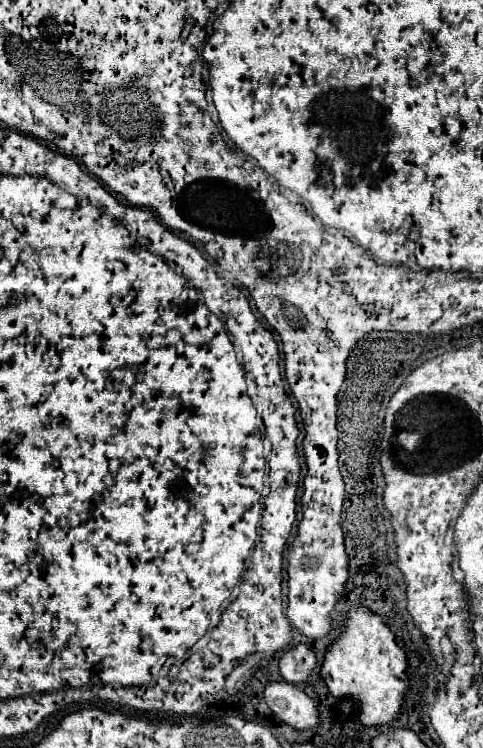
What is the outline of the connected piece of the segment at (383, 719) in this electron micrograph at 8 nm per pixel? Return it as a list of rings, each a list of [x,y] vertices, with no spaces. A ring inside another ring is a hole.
[[[352,607],[342,637],[330,645],[322,671],[330,693],[334,697],[352,697],[360,703],[360,723],[366,727],[382,727],[398,719],[408,693],[408,659],[402,647],[396,645],[394,633],[384,625],[382,617],[368,613],[368,609]]]

